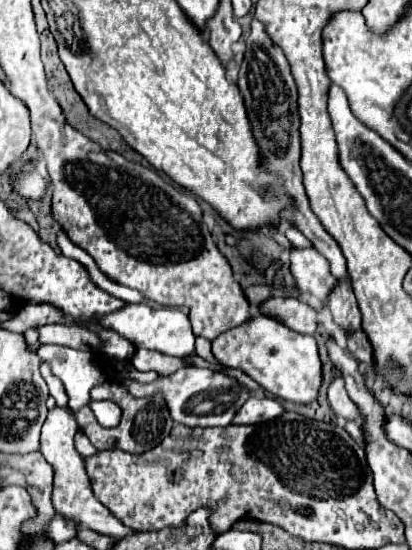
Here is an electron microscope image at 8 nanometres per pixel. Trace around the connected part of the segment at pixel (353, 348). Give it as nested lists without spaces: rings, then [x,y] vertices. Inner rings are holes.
[[[362,331],[350,333],[350,335],[348,335],[348,351],[350,351],[358,361],[364,361],[364,363],[374,365],[374,351],[372,351],[372,345],[370,345],[366,333],[362,333]]]

